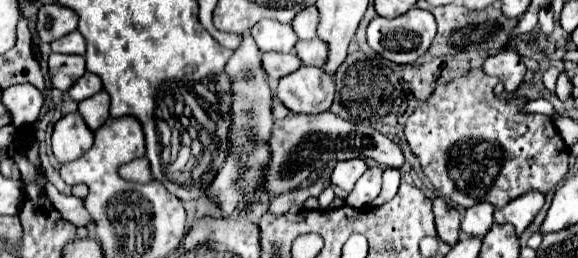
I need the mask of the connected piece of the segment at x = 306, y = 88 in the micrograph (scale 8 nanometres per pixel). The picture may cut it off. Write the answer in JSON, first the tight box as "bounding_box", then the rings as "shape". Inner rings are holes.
{"bounding_box":[276,66,334,114],"shape":[[[300,66],[280,80],[276,96],[290,112],[318,114],[330,108],[334,100],[334,82],[322,68]]]}

